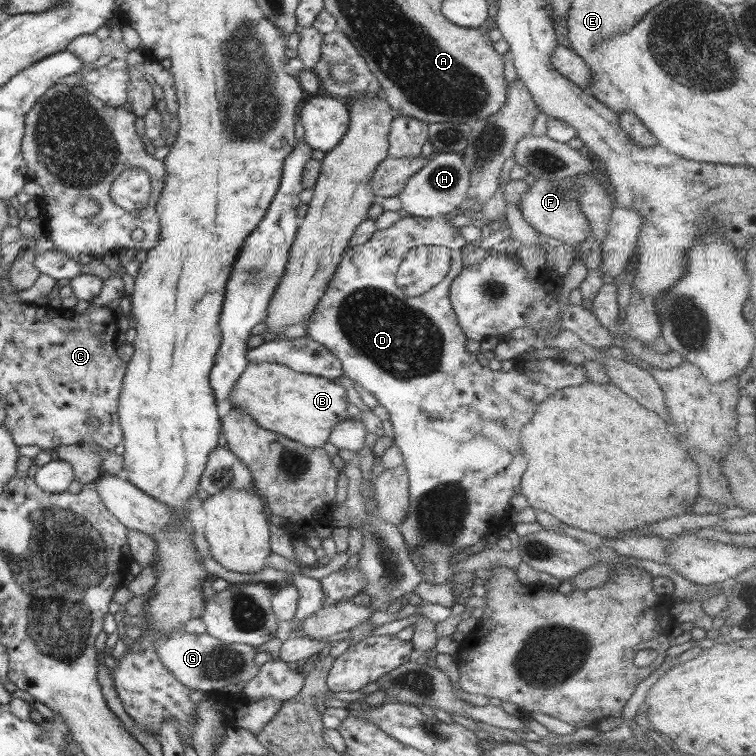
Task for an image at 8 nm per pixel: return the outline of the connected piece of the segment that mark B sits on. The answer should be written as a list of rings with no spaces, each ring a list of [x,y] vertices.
[[[250,361],[240,375],[234,389],[230,391],[228,400],[233,408],[242,410],[257,426],[270,430],[272,432],[284,435],[286,438],[302,443],[306,447],[320,448],[326,442],[332,433],[332,428],[339,422],[344,422],[351,417],[347,408],[349,405],[346,389],[339,381],[330,380],[313,374],[301,373],[292,370],[280,363]]]

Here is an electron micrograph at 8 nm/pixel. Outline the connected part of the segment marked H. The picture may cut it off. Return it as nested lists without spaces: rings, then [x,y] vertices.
[[[442,152],[432,155],[429,162],[407,181],[397,197],[402,203],[402,210],[411,217],[445,218],[453,215],[455,209],[466,201],[469,189],[469,171],[463,164],[463,158],[458,153]]]

